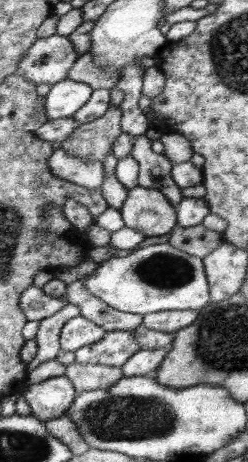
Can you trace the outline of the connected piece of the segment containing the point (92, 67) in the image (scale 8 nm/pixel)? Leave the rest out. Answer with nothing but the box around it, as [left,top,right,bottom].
[66,52,120,90]

